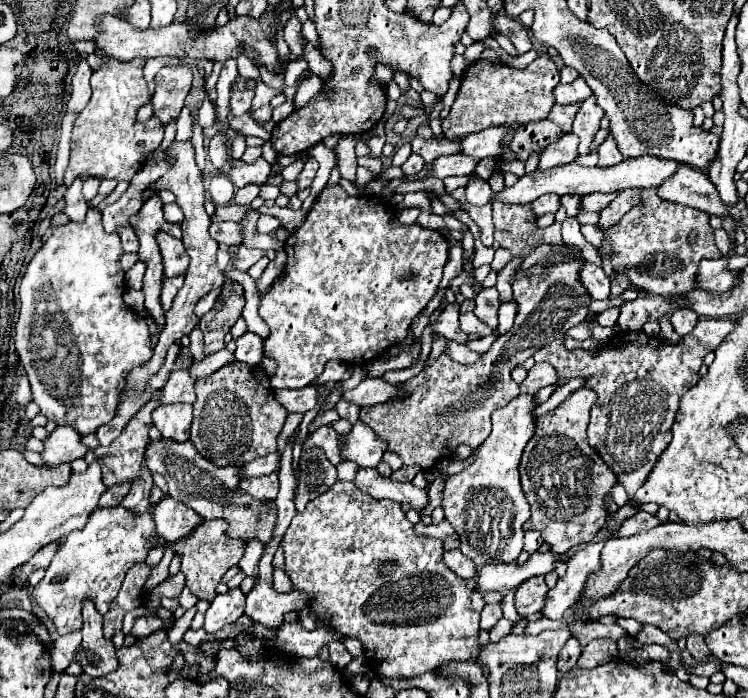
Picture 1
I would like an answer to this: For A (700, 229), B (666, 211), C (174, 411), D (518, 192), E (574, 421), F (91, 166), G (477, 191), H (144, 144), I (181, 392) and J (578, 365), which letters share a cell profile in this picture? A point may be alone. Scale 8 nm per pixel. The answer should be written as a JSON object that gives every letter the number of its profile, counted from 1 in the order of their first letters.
{"A":1,"B":1,"C":2,"D":3,"E":4,"F":5,"G":6,"H":5,"I":7,"J":8}

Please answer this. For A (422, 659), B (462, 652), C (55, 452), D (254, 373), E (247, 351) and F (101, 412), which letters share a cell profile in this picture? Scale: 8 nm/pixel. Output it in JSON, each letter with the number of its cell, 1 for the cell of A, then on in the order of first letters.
{"A":1,"B":1,"C":2,"D":3,"E":4,"F":5}

